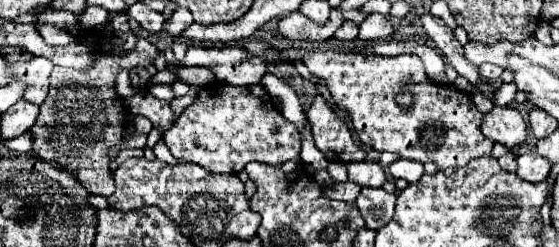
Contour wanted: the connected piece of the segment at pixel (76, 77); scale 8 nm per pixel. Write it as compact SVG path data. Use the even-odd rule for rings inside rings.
M97 46L92 50L92 58L95 66L86 72L60 66L54 68L50 92L40 106L36 124L28 132L34 138L34 158L62 166L90 194L110 196L114 192L114 180L108 168L108 150L122 142L126 130L124 104L113 86L122 69L118 71L118 54L108 54Z

